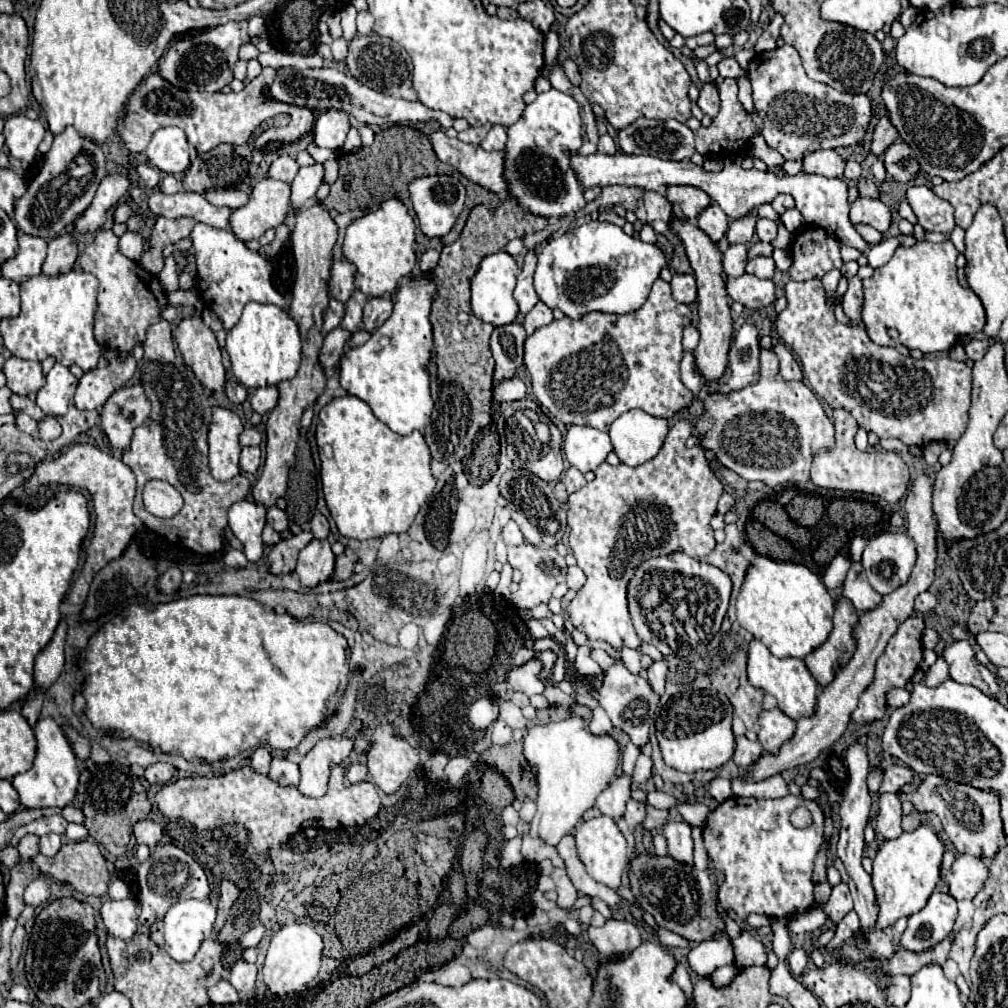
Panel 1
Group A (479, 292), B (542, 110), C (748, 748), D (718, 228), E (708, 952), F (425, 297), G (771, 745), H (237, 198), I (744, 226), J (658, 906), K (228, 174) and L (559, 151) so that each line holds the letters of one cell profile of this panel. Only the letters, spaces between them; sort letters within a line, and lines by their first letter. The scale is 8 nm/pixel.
A
B L
C
D
E
F
G
H
I
J
K

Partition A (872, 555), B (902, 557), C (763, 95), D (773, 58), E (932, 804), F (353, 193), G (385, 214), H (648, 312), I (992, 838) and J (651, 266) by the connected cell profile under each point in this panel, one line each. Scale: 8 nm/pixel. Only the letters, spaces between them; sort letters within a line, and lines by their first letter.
A B
C D
E I
F
G
H
J

